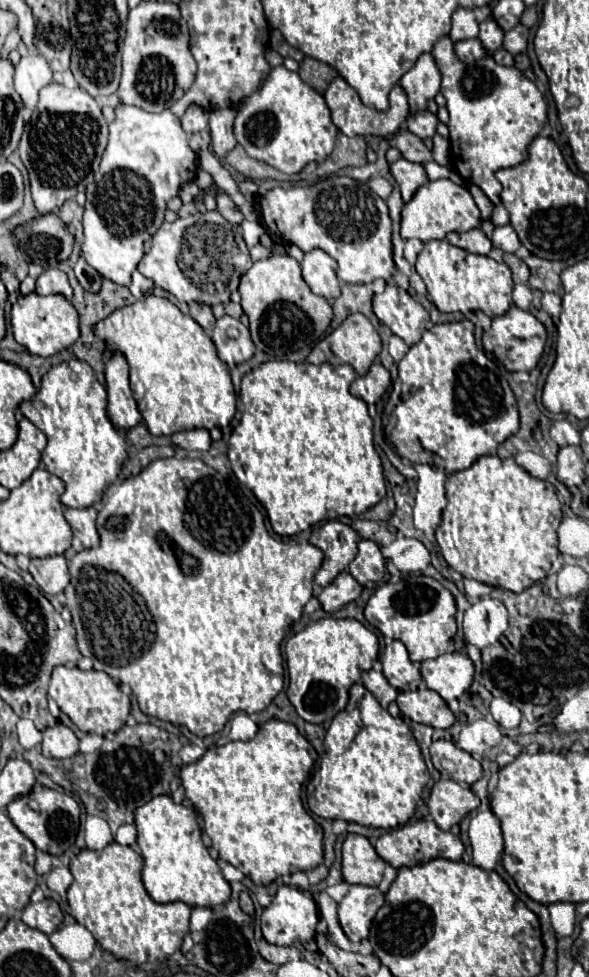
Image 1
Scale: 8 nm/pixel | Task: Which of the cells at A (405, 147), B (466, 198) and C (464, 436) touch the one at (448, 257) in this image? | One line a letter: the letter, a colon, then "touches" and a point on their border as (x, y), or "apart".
A: apart
B: touches (435, 239)
C: touches (473, 333)

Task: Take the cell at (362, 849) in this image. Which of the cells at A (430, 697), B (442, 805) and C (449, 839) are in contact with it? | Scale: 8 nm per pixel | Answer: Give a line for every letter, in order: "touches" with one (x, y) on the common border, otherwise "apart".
A: apart
B: apart
C: touches (379, 855)

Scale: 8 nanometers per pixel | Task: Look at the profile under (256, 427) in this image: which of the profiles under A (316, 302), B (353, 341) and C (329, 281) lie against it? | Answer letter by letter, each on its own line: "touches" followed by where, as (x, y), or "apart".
A: touches (277, 358)
B: touches (334, 365)
C: apart

